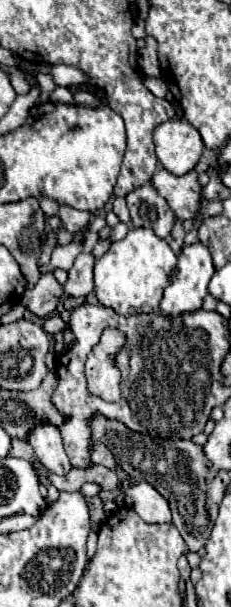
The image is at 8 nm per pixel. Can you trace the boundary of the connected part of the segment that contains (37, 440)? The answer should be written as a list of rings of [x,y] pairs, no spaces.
[[[41,421],[29,431],[29,445],[35,451],[35,457],[45,465],[47,471],[55,475],[67,475],[71,465],[69,457],[61,443],[61,433],[55,425]]]

